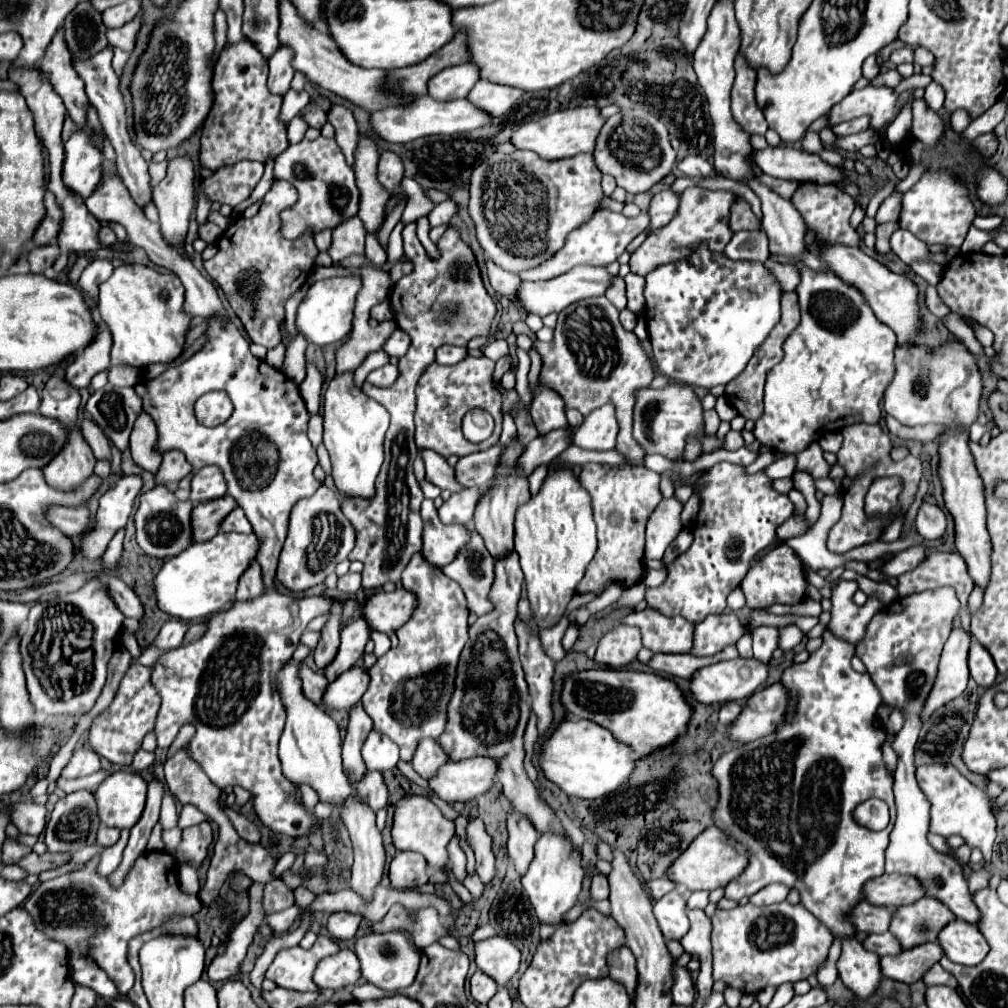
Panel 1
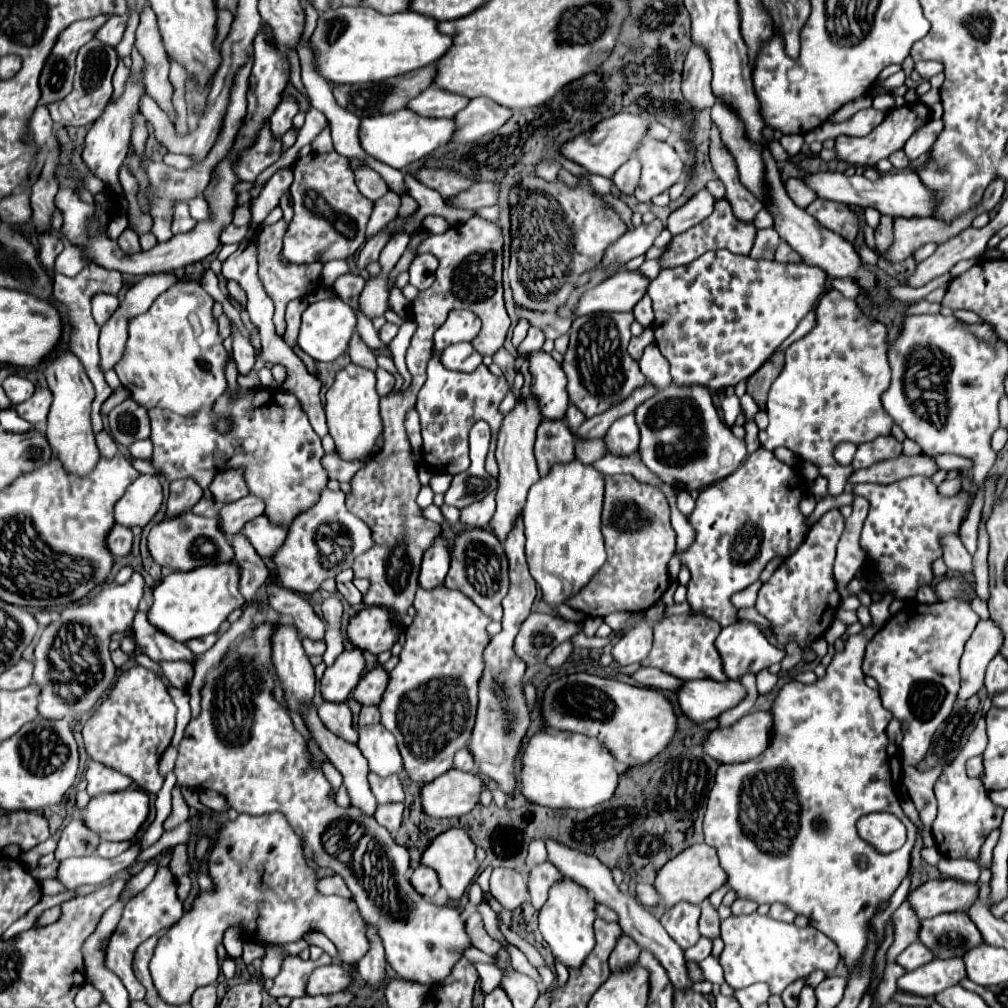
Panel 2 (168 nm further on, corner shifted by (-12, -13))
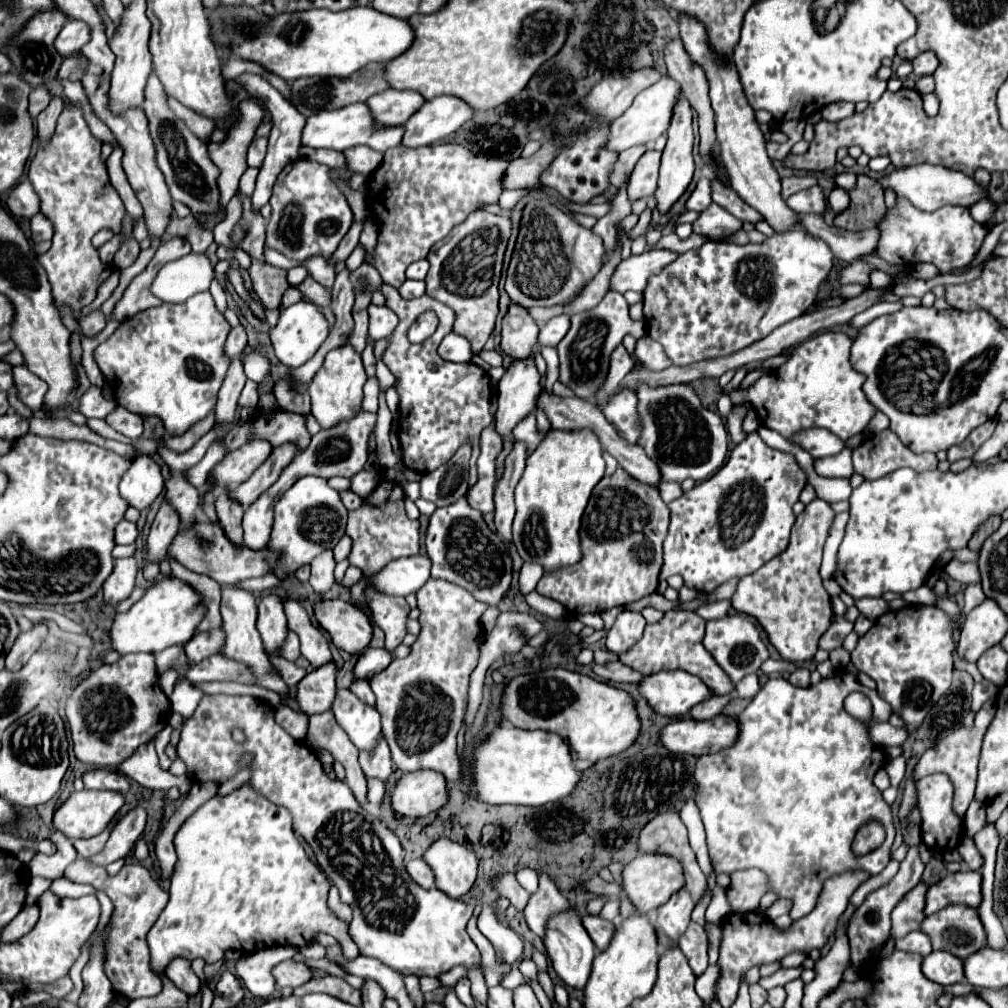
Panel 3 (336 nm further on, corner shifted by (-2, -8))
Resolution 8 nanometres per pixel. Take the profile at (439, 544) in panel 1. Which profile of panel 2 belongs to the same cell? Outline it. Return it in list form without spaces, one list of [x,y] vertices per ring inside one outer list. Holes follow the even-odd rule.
[[[439,536],[435,546],[431,546],[425,552],[425,558],[421,562],[421,572],[419,572],[419,586],[423,590],[441,586],[447,576],[447,570],[449,570],[449,544],[445,542],[443,536]]]

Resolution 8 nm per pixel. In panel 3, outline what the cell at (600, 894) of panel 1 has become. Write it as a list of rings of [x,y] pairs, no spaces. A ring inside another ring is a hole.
[[[609,899],[609,901],[603,905],[603,909],[601,909],[599,915],[601,915],[603,919],[607,919],[607,921],[615,921],[617,915],[619,915],[619,901]]]

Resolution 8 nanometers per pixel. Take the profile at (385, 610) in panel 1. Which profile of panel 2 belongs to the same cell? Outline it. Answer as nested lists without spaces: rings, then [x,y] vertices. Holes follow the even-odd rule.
[[[363,608],[351,616],[347,626],[347,640],[363,652],[381,654],[391,650],[397,642],[401,626],[393,622],[393,616],[385,608]]]

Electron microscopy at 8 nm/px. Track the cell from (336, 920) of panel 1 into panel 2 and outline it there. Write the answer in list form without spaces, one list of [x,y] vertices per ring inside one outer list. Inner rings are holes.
[[[281,812],[263,814],[263,816],[239,814],[235,820],[227,820],[219,824],[211,852],[209,852],[207,868],[213,880],[213,888],[201,890],[195,896],[189,912],[185,912],[181,920],[173,924],[165,936],[159,938],[153,950],[149,970],[151,970],[153,984],[159,996],[167,1004],[187,1004],[191,998],[191,992],[197,986],[213,984],[217,980],[219,976],[217,944],[221,944],[225,930],[231,926],[239,926],[243,930],[243,936],[247,936],[247,940],[259,942],[259,944],[297,942],[307,932],[321,932],[329,938],[329,928],[339,928],[333,934],[333,942],[343,962],[349,962],[349,964],[359,962],[369,952],[365,922],[361,922],[361,914],[357,914],[357,904],[353,900],[339,898],[339,896],[323,896],[317,890],[319,876],[307,864],[307,858],[303,854],[303,844]]]

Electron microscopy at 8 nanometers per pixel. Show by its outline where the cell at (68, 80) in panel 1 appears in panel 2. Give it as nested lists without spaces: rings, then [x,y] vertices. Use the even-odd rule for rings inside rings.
[[[105,16],[91,18],[91,20],[77,20],[69,24],[59,36],[57,42],[45,60],[41,70],[39,88],[41,88],[41,102],[51,104],[53,100],[61,100],[73,88],[73,74],[75,74],[75,56],[77,50],[93,38],[93,30],[105,22]]]

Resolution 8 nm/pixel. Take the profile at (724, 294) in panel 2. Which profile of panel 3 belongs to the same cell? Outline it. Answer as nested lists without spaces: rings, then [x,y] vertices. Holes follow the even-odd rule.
[[[795,231],[773,233],[769,239],[765,239],[759,245],[735,245],[735,243],[727,243],[727,241],[721,241],[721,243],[705,241],[701,247],[681,253],[671,265],[667,265],[667,269],[663,269],[663,273],[651,277],[651,281],[647,283],[647,289],[643,291],[643,313],[645,313],[649,337],[663,345],[665,355],[673,361],[673,365],[681,365],[683,367],[683,365],[693,365],[695,361],[703,361],[707,357],[725,357],[727,353],[735,353],[739,349],[745,349],[753,341],[759,341],[759,337],[765,337],[767,333],[771,333],[771,329],[777,329],[779,325],[785,325],[787,321],[803,315],[805,309],[815,303],[819,287],[825,281],[825,277],[829,275],[831,267],[833,267],[833,253],[827,247],[827,243],[821,241],[819,237],[813,237],[813,235],[809,237],[803,231],[799,231],[799,233],[795,233]]]

